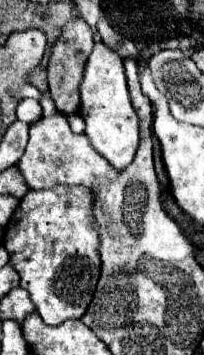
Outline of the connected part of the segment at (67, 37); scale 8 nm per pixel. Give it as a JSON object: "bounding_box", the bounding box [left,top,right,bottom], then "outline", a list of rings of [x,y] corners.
{"bounding_box":[48,17,94,115],"outline":[[[76,17],[70,23],[66,23],[60,39],[56,41],[52,55],[50,55],[50,63],[48,63],[48,83],[50,83],[50,95],[58,107],[60,113],[64,115],[74,115],[78,113],[78,105],[80,105],[80,97],[78,97],[78,85],[82,81],[82,73],[84,73],[84,65],[88,61],[88,55],[94,47],[92,41],[92,29],[90,25]]]}

